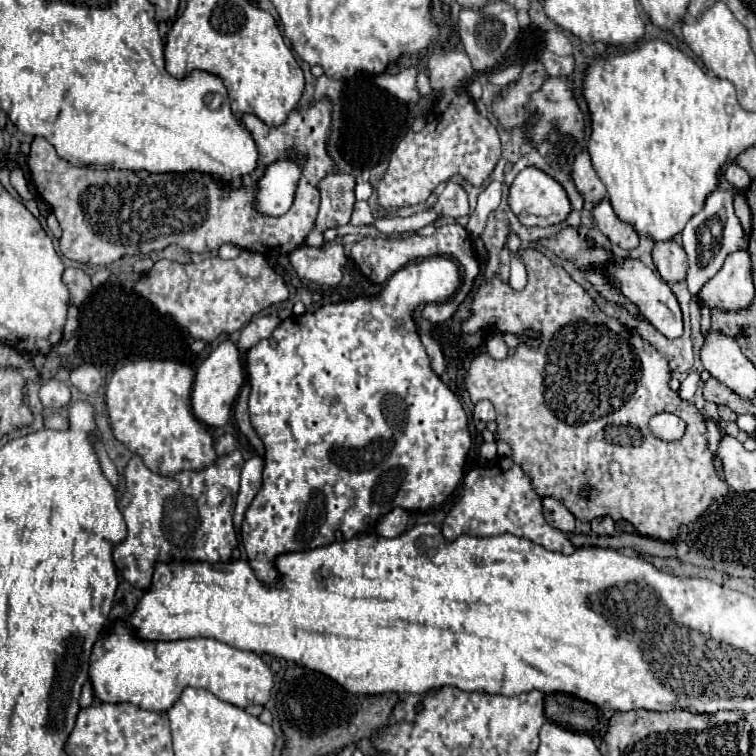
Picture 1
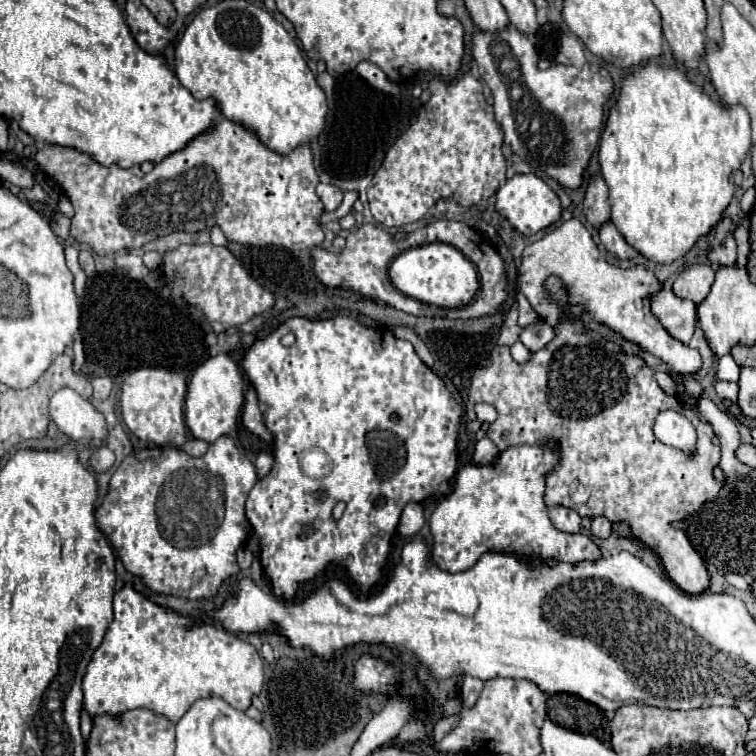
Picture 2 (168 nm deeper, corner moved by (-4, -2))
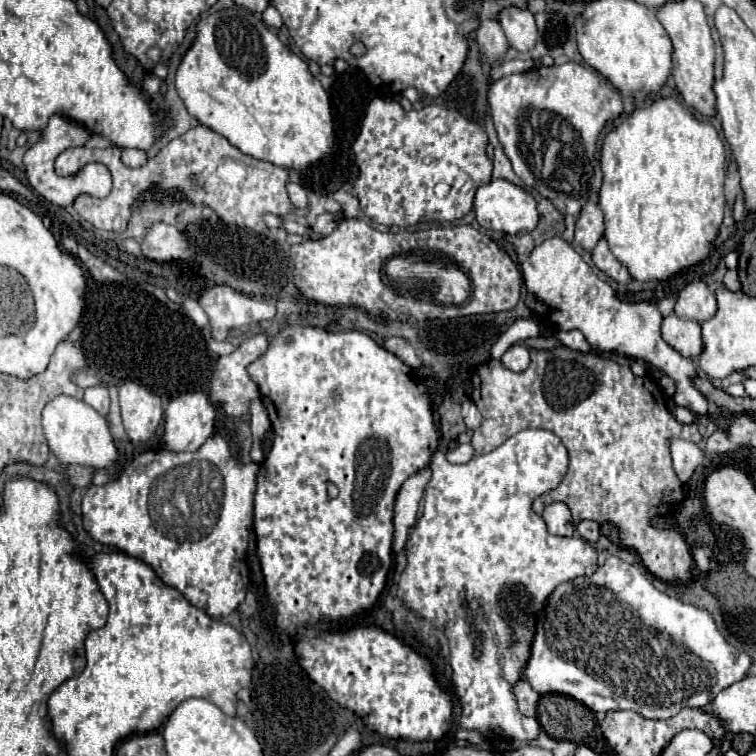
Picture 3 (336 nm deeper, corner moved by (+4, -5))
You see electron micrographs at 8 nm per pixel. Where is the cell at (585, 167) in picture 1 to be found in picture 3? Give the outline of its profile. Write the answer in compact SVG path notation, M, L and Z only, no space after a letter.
M587 200L581 214L577 216L575 242L591 252L601 236L603 236L603 212L595 200Z

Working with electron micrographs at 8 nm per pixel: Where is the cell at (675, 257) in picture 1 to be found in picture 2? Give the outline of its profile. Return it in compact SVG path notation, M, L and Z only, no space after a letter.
M711 265L687 267L677 277L677 281L673 285L673 293L681 299L689 299L699 305L709 295L713 281L715 281L715 271Z

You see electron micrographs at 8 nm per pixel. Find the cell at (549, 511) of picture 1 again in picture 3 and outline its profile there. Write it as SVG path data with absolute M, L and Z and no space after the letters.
M557 502L557 504L549 504L543 512L543 520L549 528L551 534L557 534L557 536L573 536L575 528L573 528L573 522L571 522L571 512L565 504Z

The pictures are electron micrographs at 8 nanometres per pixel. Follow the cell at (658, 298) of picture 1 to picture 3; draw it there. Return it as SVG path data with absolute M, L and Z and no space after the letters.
M669 314L661 322L661 336L663 340L673 346L683 356L699 356L703 342L701 342L701 326L693 320L681 320L675 314Z

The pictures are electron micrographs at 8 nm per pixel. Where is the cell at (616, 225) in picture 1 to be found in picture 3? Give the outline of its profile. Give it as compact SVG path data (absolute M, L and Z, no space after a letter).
M601 238L601 240L597 242L597 246L593 248L593 262L595 262L595 266L597 266L601 272L605 272L607 276L611 276L613 280L617 280L617 282L621 282L621 284L625 284L627 280L631 280L629 270L611 254L605 238Z

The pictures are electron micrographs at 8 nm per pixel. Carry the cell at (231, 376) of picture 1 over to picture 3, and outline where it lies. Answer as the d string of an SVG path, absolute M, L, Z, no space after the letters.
M203 390L183 392L165 408L163 446L167 450L197 450L215 430L217 404Z

